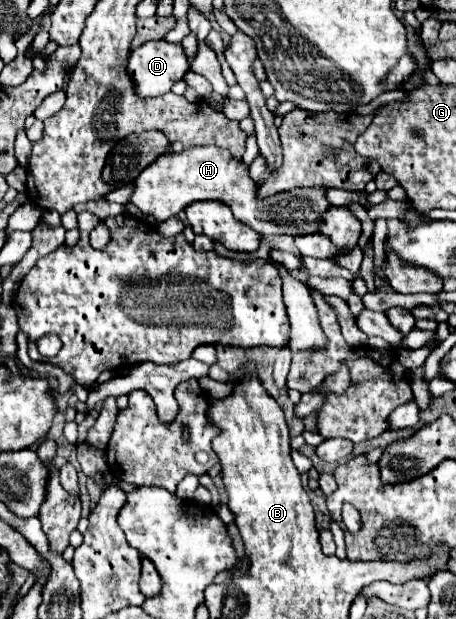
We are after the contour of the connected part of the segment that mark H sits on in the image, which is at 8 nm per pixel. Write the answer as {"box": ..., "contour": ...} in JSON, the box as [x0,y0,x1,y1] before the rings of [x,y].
{"box":[132,145,330,236],"contour":[[[210,145],[182,150],[182,154],[174,152],[160,156],[136,178],[132,204],[136,204],[142,214],[152,214],[158,222],[162,222],[170,216],[176,216],[192,202],[218,200],[230,206],[236,220],[254,228],[258,234],[304,236],[320,232],[324,220],[322,216],[330,208],[326,190],[328,188],[324,186],[310,186],[260,198],[258,182],[250,178],[248,166],[242,160],[234,158],[228,150]]]}

